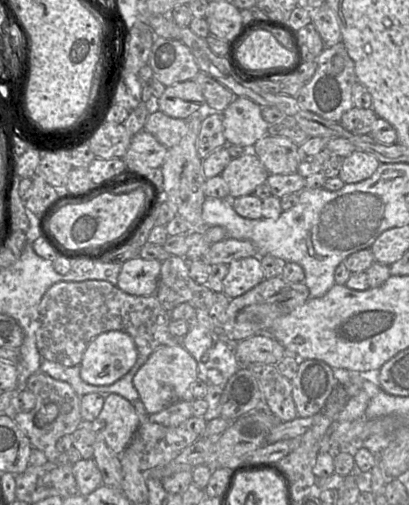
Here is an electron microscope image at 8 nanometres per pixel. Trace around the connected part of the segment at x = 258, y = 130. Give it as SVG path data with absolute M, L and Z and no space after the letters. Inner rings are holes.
M247 97L234 98L222 112L227 144L251 149L267 134L269 124L263 119L261 109L261 106Z

